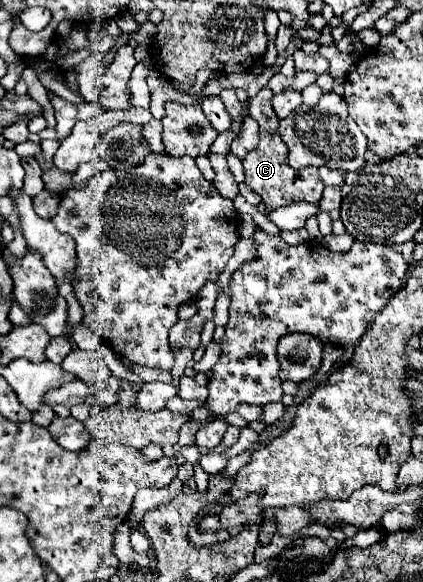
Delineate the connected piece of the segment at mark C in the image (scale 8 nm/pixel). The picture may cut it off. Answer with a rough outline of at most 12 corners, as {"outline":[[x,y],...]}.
{"outline":[[273,91],[249,99],[259,145],[243,159],[245,183],[269,209],[319,203],[317,169],[287,165]]}

